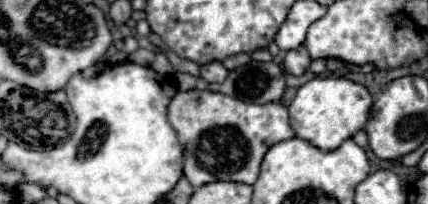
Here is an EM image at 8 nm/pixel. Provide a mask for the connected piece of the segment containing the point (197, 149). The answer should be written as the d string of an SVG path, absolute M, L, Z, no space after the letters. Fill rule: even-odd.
M198 89L174 95L168 105L168 123L176 129L178 141L184 147L184 177L192 187L202 187L212 181L254 185L266 151L272 145L294 137L284 105L244 103L222 93Z

